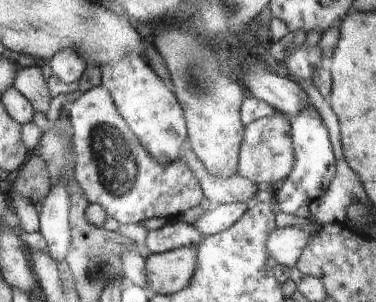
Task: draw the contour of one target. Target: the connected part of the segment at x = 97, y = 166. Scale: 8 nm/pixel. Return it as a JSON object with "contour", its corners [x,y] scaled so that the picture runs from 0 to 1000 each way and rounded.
{"contour":[[[269,278],[223,301],[178,354],[199,530],[197,596],[231,659],[266,675],[290,722],[319,742],[378,742],[404,719],[444,732],[468,709],[489,709],[545,656],[527,586],[492,533],[434,543],[383,490],[372,457],[319,384],[295,308]]]}

